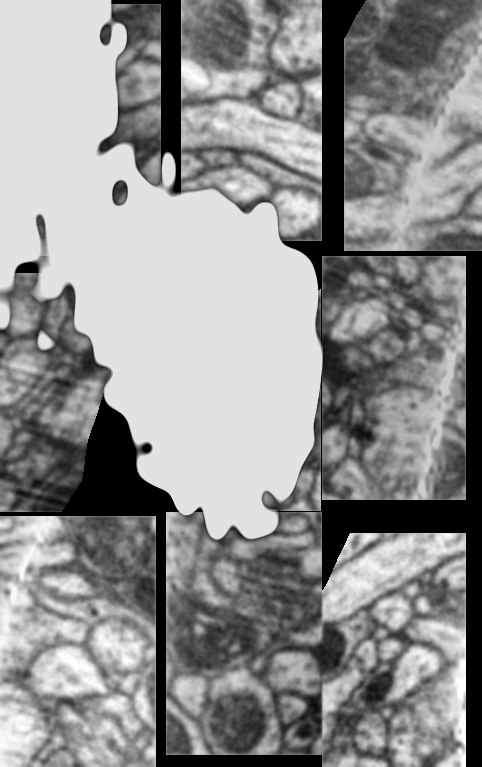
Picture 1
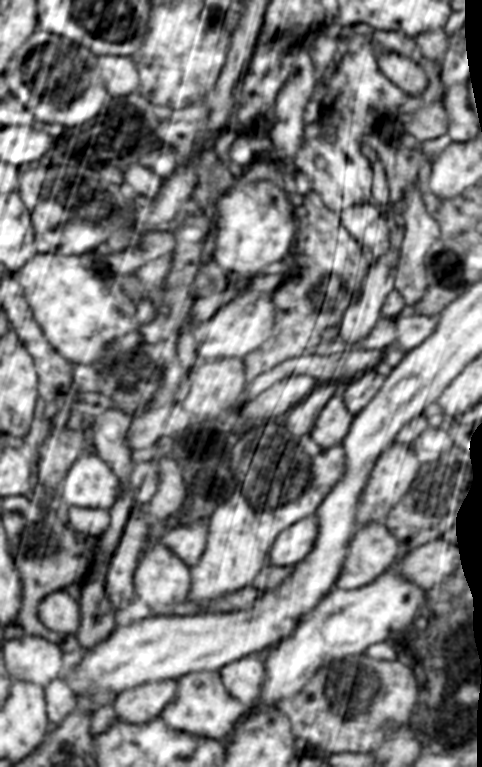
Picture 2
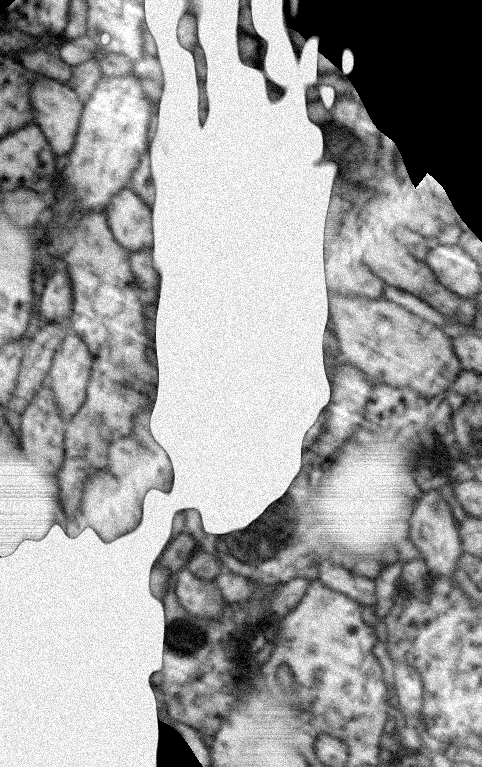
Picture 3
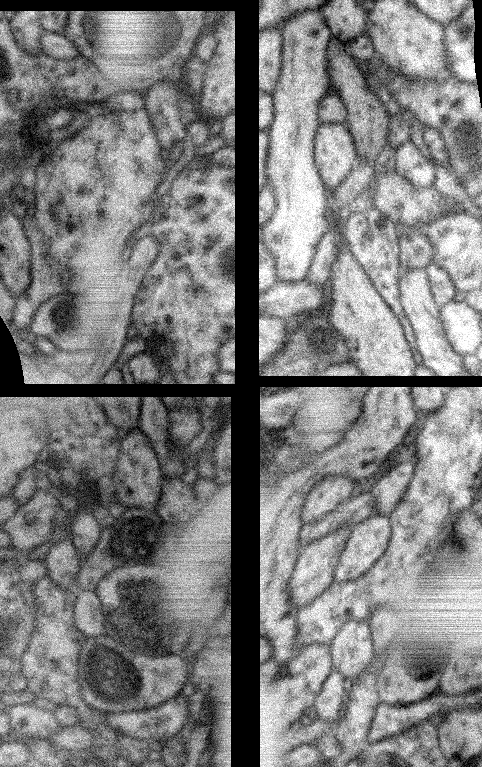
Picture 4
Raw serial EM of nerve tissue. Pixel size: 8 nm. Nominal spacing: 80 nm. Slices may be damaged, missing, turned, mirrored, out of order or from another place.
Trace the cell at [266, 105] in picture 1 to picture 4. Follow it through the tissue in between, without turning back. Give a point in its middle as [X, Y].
[427, 395]

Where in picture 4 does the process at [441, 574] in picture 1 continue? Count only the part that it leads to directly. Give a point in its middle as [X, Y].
[333, 695]

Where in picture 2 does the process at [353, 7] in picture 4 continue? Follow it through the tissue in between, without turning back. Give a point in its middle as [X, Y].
[58, 613]

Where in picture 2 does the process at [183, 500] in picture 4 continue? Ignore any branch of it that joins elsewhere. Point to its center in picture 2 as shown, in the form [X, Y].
[1, 176]

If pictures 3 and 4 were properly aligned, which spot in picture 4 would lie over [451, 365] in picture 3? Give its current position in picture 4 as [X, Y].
[135, 422]

